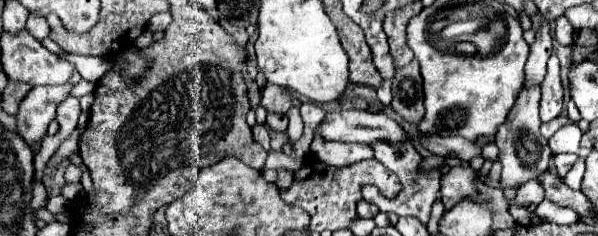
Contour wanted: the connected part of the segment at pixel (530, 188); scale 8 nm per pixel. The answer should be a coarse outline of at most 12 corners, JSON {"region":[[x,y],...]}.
{"region":[[538,180],[518,188],[518,202],[528,206],[544,200],[544,188]]}

